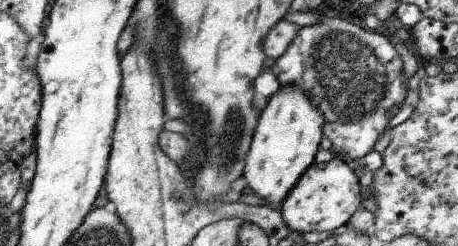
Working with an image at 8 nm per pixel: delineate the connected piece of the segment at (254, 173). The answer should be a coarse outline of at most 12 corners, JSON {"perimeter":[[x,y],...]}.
{"perimeter":[[298,86],[261,107],[244,178],[280,206],[326,145]]}

